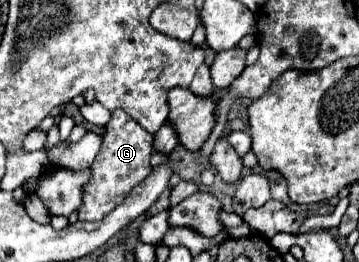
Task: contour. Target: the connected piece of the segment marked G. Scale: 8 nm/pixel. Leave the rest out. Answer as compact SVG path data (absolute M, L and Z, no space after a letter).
M122 108L112 112L108 122L108 132L102 142L102 148L92 164L90 180L82 188L82 206L78 210L80 220L92 222L102 220L112 208L122 204L122 200L130 194L130 190L140 184L150 174L150 156L152 156L152 140L154 136L146 132L134 118L130 118Z

